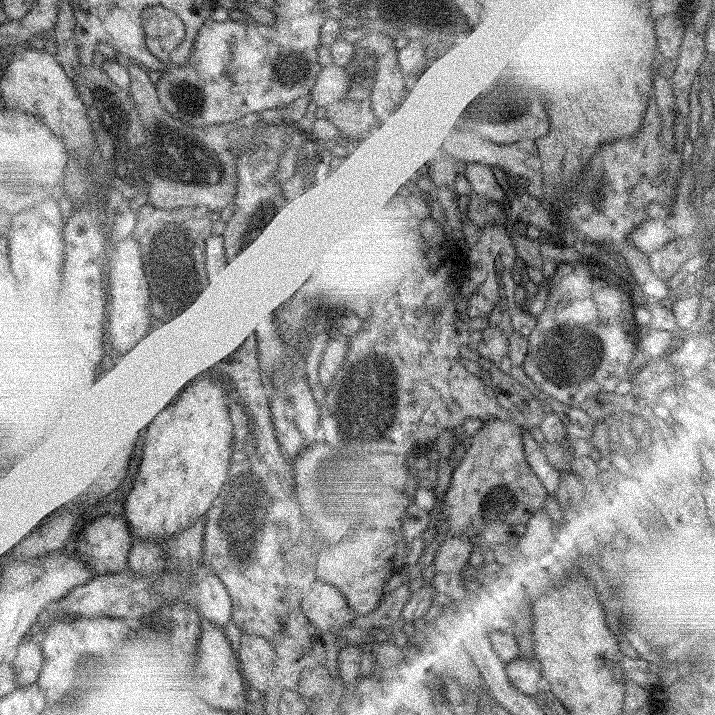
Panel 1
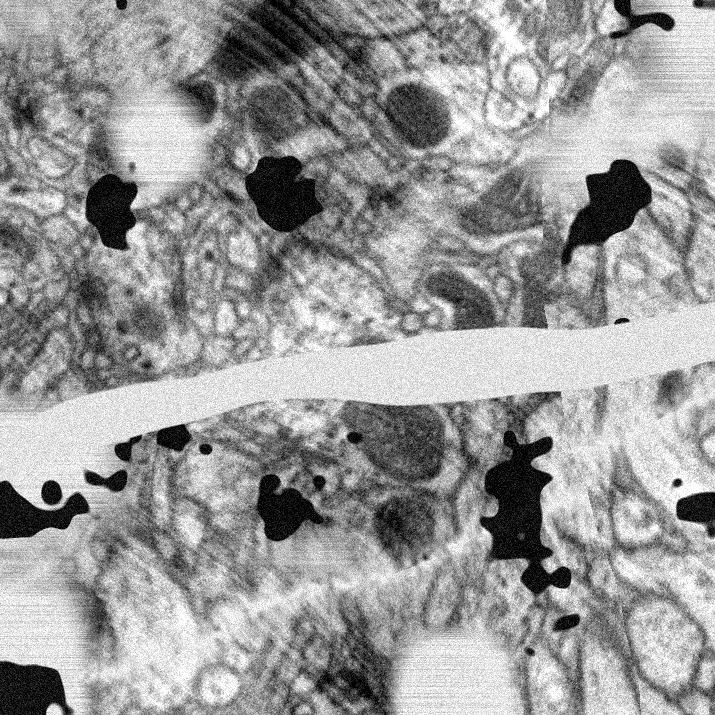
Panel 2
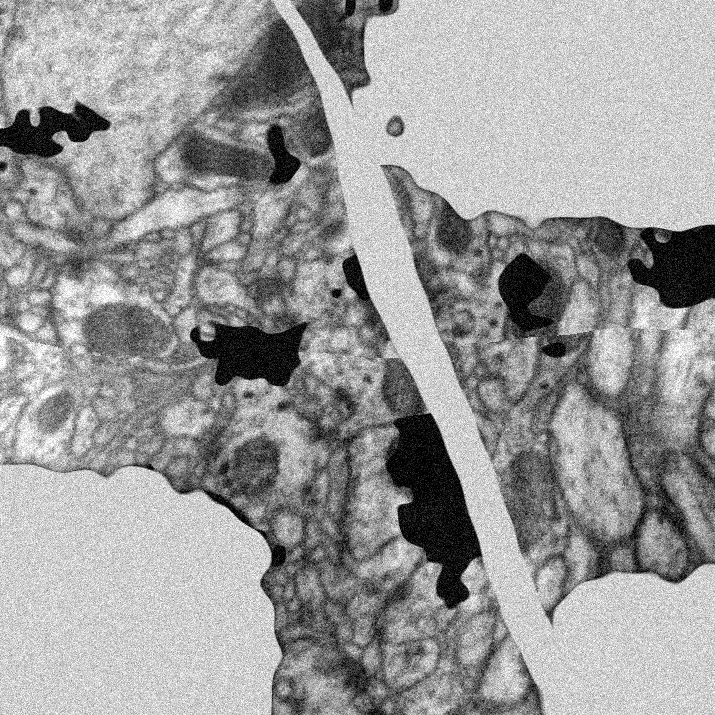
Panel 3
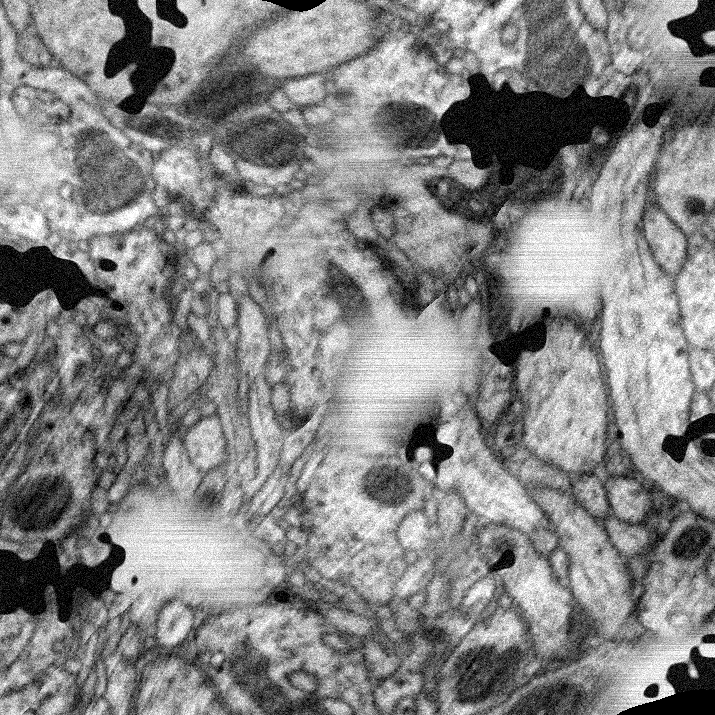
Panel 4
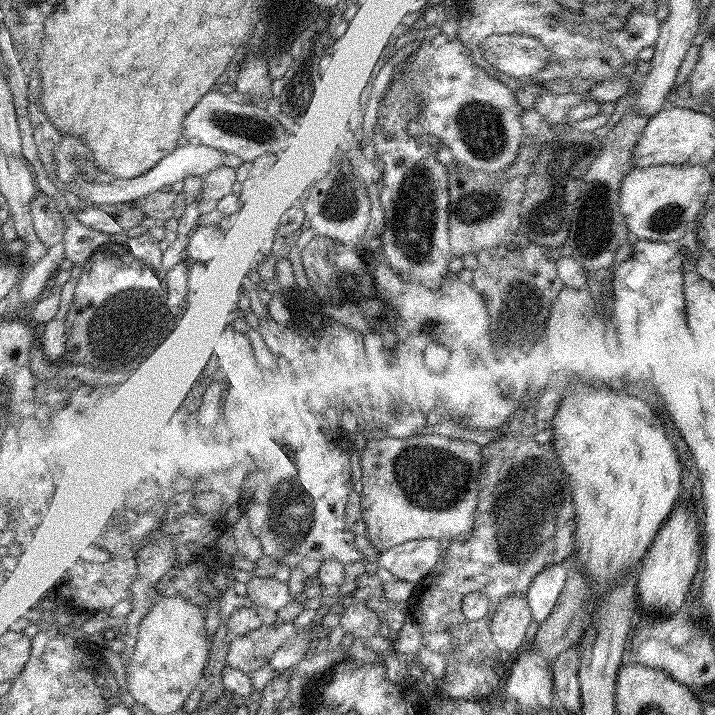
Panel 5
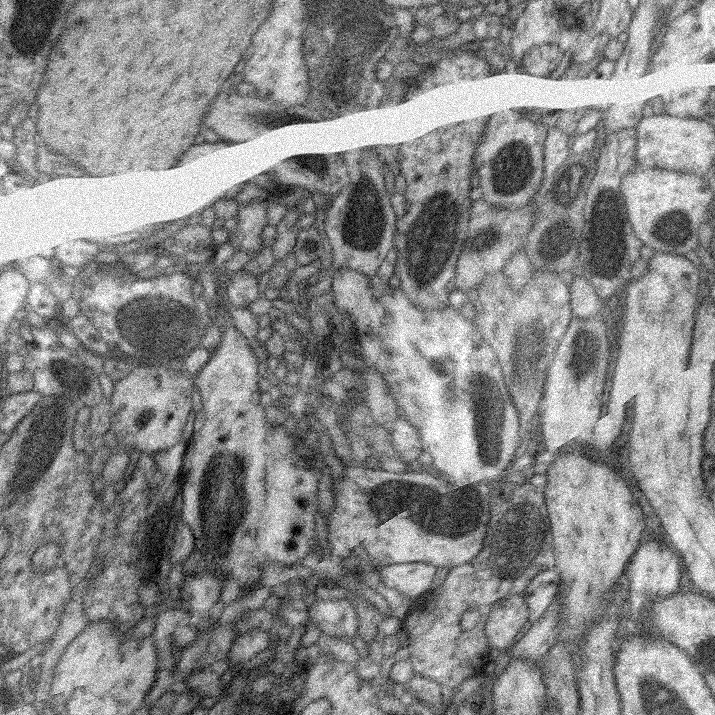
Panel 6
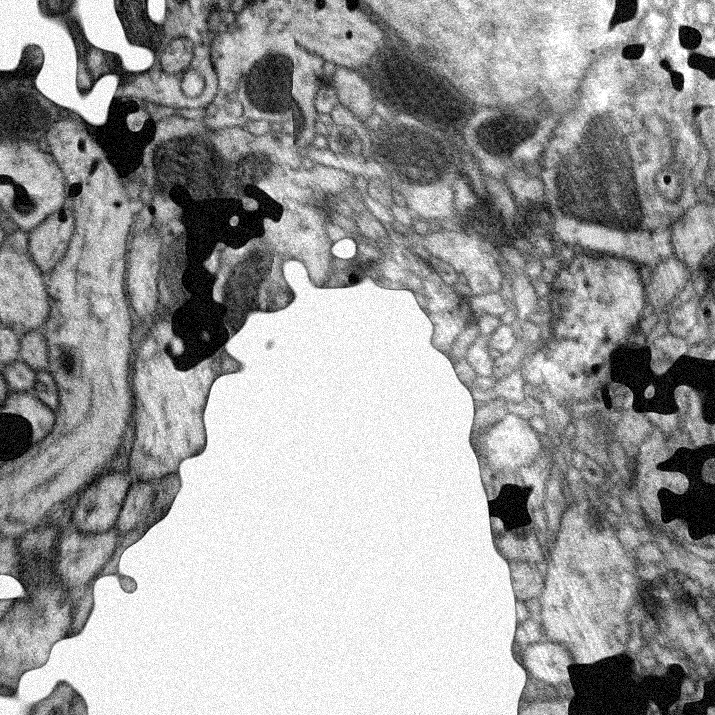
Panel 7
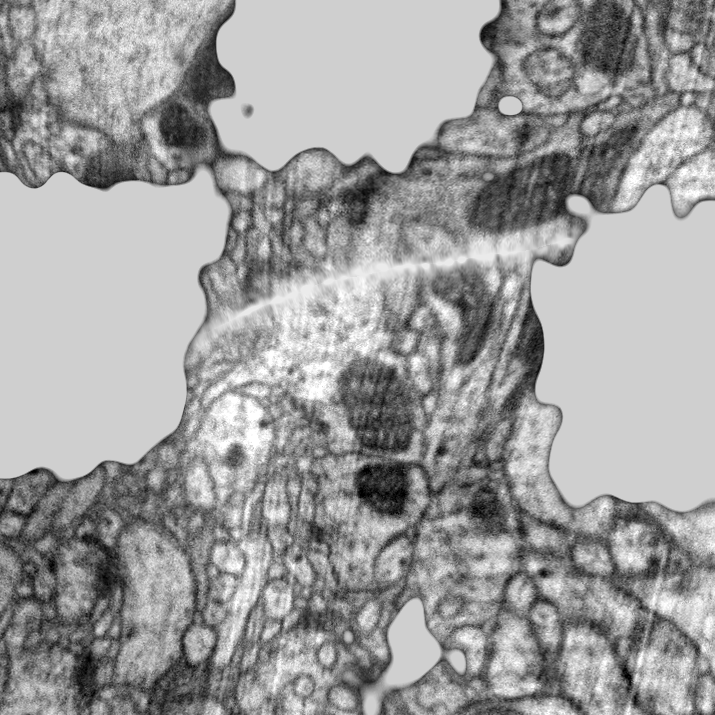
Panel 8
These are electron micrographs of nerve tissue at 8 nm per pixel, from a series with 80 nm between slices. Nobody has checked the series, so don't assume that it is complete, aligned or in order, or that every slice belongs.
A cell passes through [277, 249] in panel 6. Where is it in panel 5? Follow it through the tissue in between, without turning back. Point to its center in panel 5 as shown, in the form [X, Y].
[263, 168]

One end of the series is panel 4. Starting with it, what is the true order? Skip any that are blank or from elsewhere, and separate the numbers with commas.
4, 7, 2, 8, 1, 3, 5, 6

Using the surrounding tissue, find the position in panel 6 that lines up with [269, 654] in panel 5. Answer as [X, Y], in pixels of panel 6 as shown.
[232, 643]

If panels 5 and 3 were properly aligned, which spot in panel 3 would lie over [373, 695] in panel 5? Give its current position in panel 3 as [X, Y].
[321, 682]

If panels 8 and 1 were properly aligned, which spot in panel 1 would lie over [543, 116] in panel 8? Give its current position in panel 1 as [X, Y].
[169, 77]

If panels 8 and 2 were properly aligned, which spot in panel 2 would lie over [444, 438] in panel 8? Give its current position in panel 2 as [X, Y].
[474, 456]

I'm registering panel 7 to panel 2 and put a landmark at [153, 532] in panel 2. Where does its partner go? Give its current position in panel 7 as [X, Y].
[565, 513]

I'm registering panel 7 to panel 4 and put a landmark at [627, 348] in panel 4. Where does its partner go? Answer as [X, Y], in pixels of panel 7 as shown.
[105, 327]

